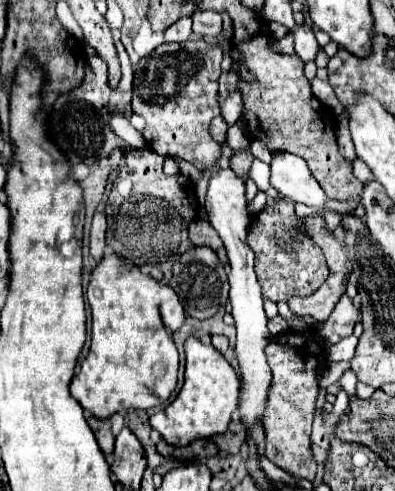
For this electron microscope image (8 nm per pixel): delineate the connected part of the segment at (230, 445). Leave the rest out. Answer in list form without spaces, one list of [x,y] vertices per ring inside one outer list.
[[[233,422],[233,428],[225,434],[219,434],[219,436],[213,436],[213,442],[219,446],[219,450],[223,454],[237,454],[239,452],[239,446],[243,444],[245,440],[245,426],[241,422]]]

